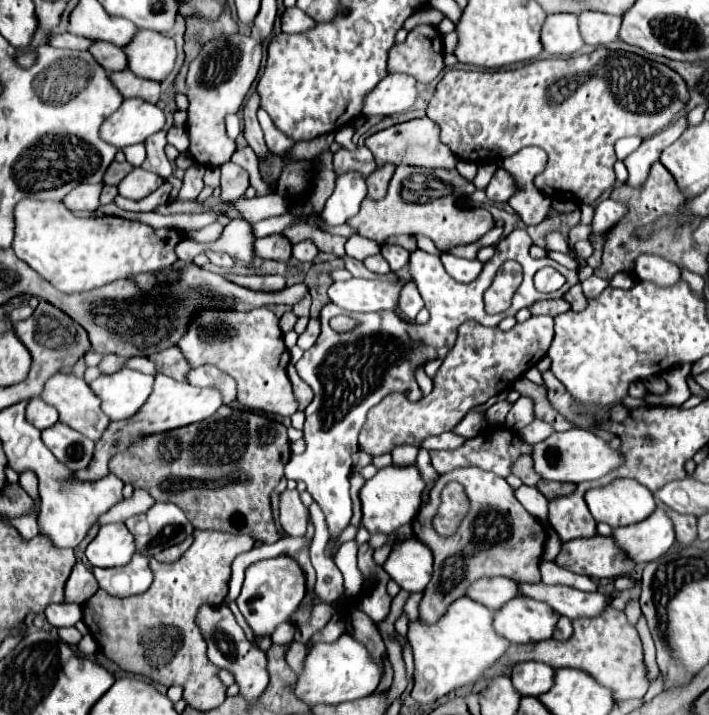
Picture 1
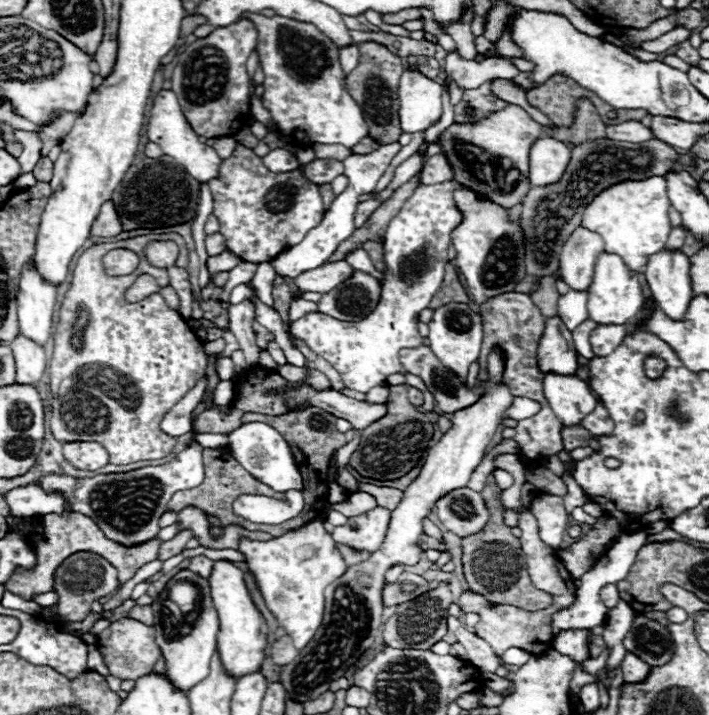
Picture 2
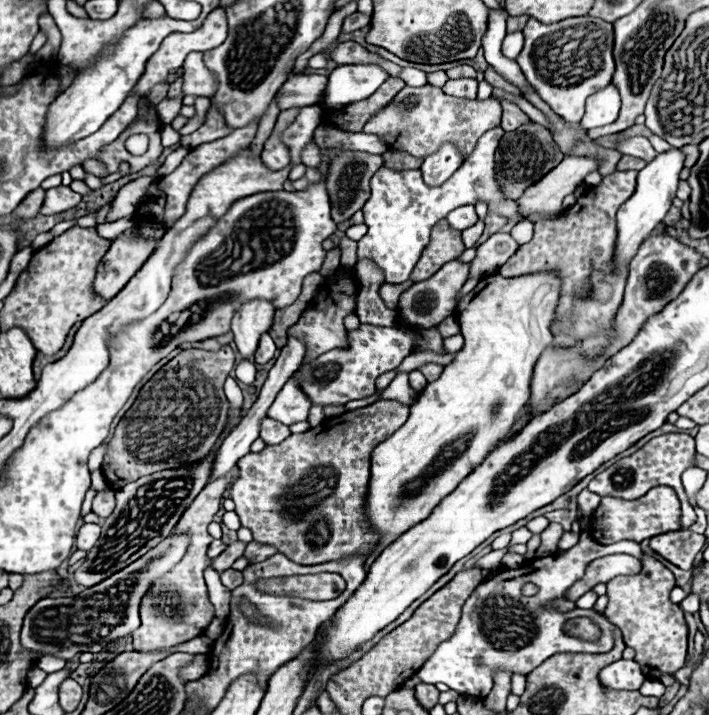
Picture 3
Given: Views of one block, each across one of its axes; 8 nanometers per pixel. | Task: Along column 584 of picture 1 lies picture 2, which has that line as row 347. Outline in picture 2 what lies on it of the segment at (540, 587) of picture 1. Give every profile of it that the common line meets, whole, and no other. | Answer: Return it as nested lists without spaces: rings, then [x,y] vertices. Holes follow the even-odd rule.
[[[596,326],[590,334],[592,352],[596,356],[608,356],[612,354],[624,340],[626,326]]]

